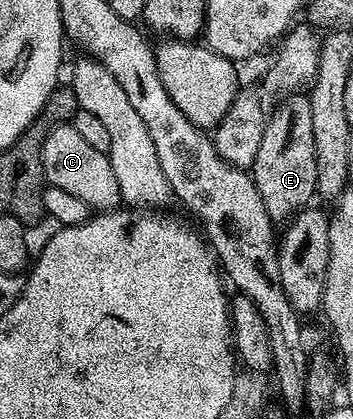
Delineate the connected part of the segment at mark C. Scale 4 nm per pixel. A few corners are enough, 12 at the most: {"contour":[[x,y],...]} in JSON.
{"contour":[[74,124],[55,126],[41,152],[46,185],[95,212],[120,205],[107,155]]}

